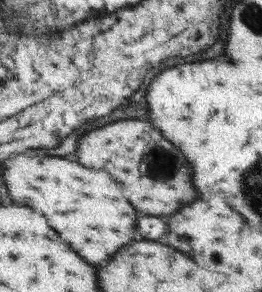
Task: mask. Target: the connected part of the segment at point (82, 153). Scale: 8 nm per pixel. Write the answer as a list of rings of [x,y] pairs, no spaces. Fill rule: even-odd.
[[[119,121],[85,135],[77,147],[77,159],[81,165],[103,169],[117,177],[123,183],[123,191],[131,205],[151,216],[169,216],[183,205],[201,198],[197,197],[191,165],[183,159],[183,153],[149,121]]]

